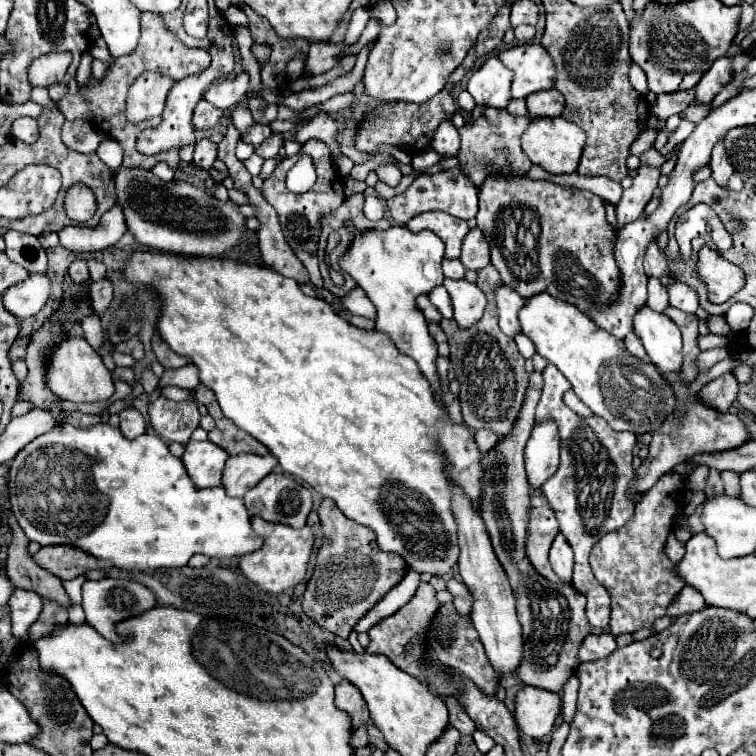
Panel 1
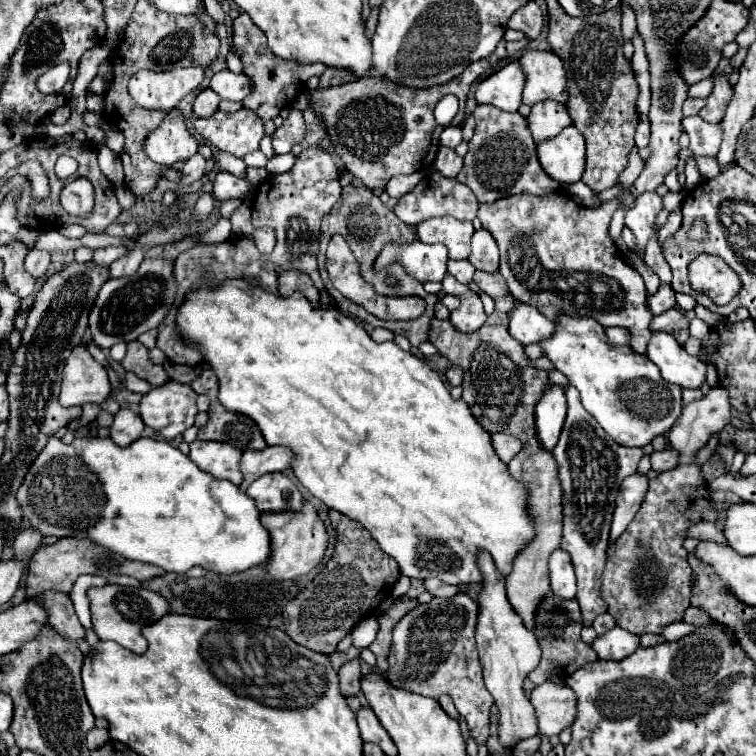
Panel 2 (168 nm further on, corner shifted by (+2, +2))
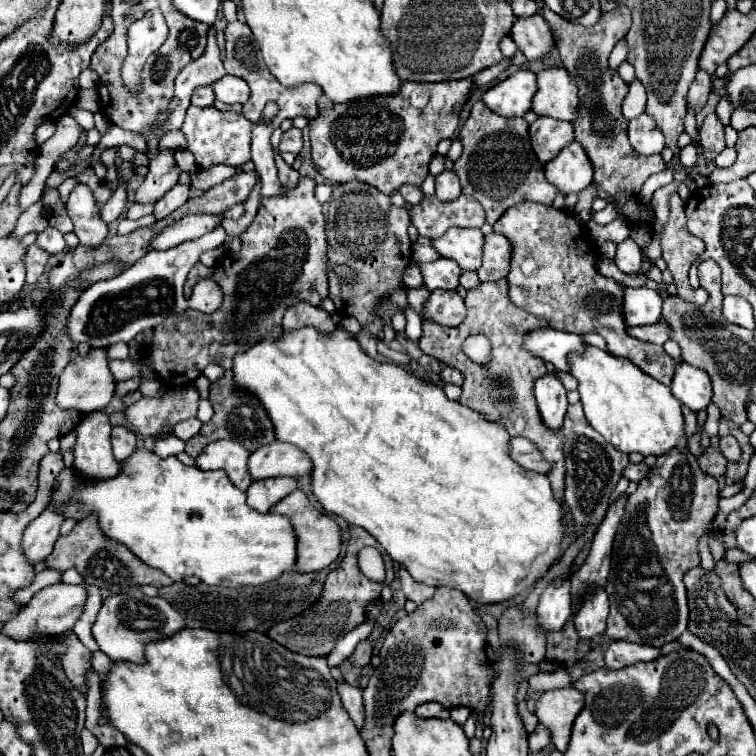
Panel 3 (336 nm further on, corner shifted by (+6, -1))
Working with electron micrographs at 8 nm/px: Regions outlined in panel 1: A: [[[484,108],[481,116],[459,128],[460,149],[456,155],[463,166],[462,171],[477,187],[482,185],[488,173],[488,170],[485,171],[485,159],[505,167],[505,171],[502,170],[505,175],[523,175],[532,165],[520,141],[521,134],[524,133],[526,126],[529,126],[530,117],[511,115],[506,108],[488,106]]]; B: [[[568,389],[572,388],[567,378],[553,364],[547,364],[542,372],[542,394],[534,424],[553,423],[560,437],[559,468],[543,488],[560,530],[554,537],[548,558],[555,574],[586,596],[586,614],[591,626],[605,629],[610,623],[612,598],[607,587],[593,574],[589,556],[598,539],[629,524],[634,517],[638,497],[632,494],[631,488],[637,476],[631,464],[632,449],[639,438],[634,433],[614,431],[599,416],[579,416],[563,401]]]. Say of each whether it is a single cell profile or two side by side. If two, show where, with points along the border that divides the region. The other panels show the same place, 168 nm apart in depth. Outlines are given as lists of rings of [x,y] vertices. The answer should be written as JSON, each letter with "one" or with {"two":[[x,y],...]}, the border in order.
{"A":"one","B":{"two":[[560,533],[568,542],[573,552],[571,582]]}}

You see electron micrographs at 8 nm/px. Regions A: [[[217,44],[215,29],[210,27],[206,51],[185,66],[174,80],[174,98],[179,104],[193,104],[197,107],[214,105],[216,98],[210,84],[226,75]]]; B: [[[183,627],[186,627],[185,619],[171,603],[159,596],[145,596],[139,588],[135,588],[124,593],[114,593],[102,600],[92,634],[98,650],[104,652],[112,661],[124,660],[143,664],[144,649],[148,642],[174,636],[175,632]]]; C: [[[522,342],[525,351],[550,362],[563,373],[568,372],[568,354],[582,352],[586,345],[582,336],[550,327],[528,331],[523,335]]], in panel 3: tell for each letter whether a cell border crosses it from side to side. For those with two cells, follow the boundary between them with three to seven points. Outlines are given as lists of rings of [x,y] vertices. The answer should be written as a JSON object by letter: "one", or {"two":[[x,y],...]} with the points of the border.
{"A":{"two":[[209,86],[199,86],[190,96],[190,103]]},"B":"one","C":"one"}

